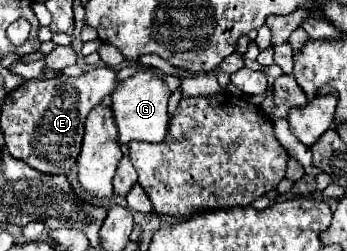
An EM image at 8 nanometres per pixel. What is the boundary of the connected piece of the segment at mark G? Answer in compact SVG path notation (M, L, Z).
M140 70L134 76L122 80L114 94L112 94L112 110L114 110L114 120L118 126L118 140L120 144L128 144L132 140L144 140L144 142L162 142L168 130L168 98L170 98L170 88L166 82L148 72Z

